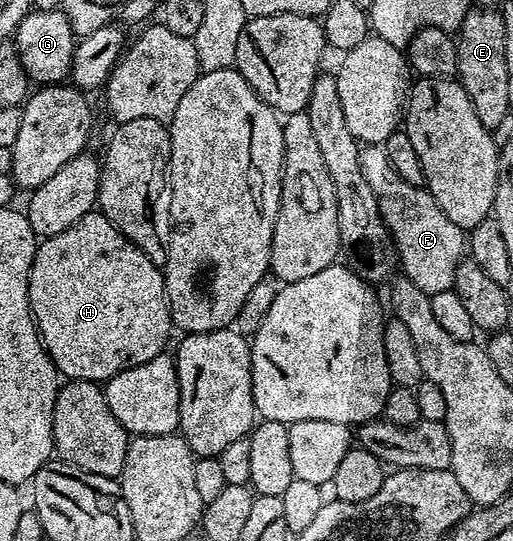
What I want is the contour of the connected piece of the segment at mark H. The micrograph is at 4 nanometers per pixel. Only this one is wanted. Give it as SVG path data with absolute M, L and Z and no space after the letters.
M98 210L87 212L74 226L62 230L62 234L41 239L36 245L34 262L28 279L28 297L32 307L32 317L36 319L36 327L40 330L40 338L44 342L44 349L50 354L54 366L61 377L68 380L94 380L106 382L112 376L117 376L122 370L130 366L142 366L142 362L150 362L150 358L161 355L168 344L168 335L174 332L172 315L168 309L168 295L164 285L164 274L161 265L146 258L134 242L127 240L113 224L108 221Z

